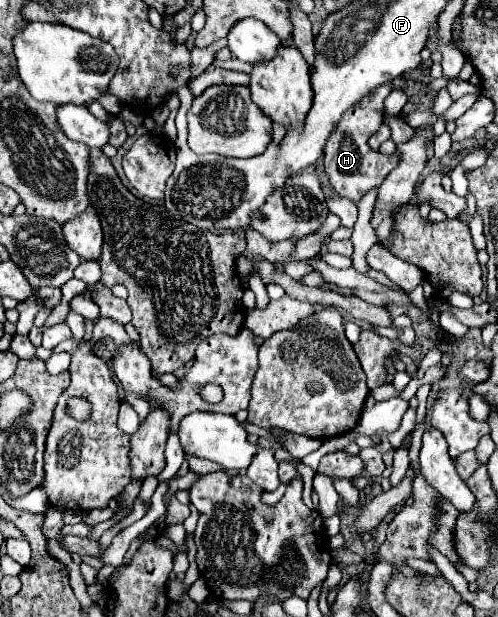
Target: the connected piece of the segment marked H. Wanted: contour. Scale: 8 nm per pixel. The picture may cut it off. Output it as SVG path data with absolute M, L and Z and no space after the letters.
M384 84L384 88L376 88L376 92L368 96L368 100L362 100L360 104L356 104L356 108L352 108L352 112L346 112L340 118L336 132L328 138L328 148L324 150L324 168L328 180L338 196L352 202L358 202L368 190L380 188L384 178L398 164L398 151L384 156L368 146L368 138L384 124L384 98L390 94L390 90L390 84Z

